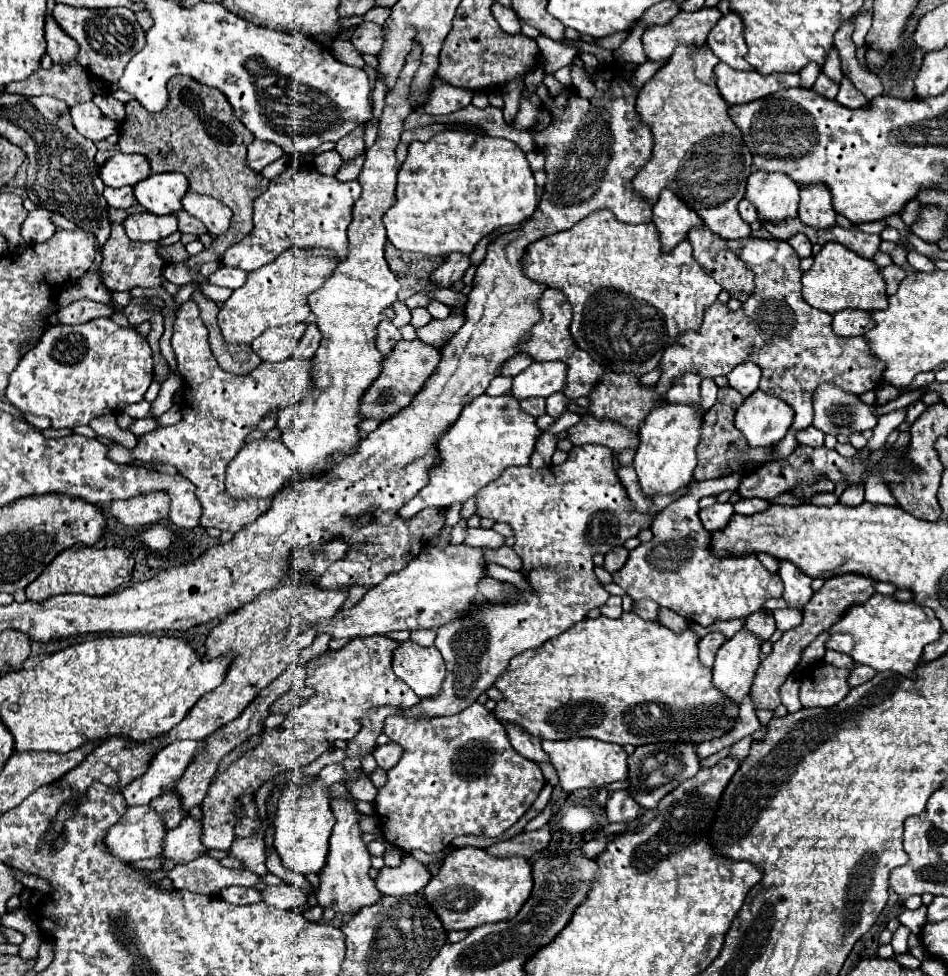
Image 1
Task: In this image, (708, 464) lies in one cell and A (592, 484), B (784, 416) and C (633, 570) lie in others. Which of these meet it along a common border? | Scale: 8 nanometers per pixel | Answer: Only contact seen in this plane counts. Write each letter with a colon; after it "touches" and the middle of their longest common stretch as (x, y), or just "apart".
A: apart
B: touches (741, 433)
C: touches (718, 477)

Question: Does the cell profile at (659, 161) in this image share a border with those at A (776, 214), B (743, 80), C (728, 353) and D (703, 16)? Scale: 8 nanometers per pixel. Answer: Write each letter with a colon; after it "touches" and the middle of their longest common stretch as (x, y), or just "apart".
A: touches (746, 183)
B: touches (716, 84)
C: touches (738, 238)
D: touches (683, 45)

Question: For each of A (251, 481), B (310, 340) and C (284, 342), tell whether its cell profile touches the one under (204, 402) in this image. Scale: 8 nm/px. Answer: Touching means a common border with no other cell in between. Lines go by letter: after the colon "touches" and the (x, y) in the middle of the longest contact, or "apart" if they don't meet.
A: touches (225, 485)
B: touches (302, 358)
C: touches (277, 361)

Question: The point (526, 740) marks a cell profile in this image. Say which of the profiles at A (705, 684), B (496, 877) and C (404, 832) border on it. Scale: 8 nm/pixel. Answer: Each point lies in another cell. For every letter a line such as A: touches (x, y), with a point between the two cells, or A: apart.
A: touches (524, 730)
B: apart
C: touches (514, 747)

